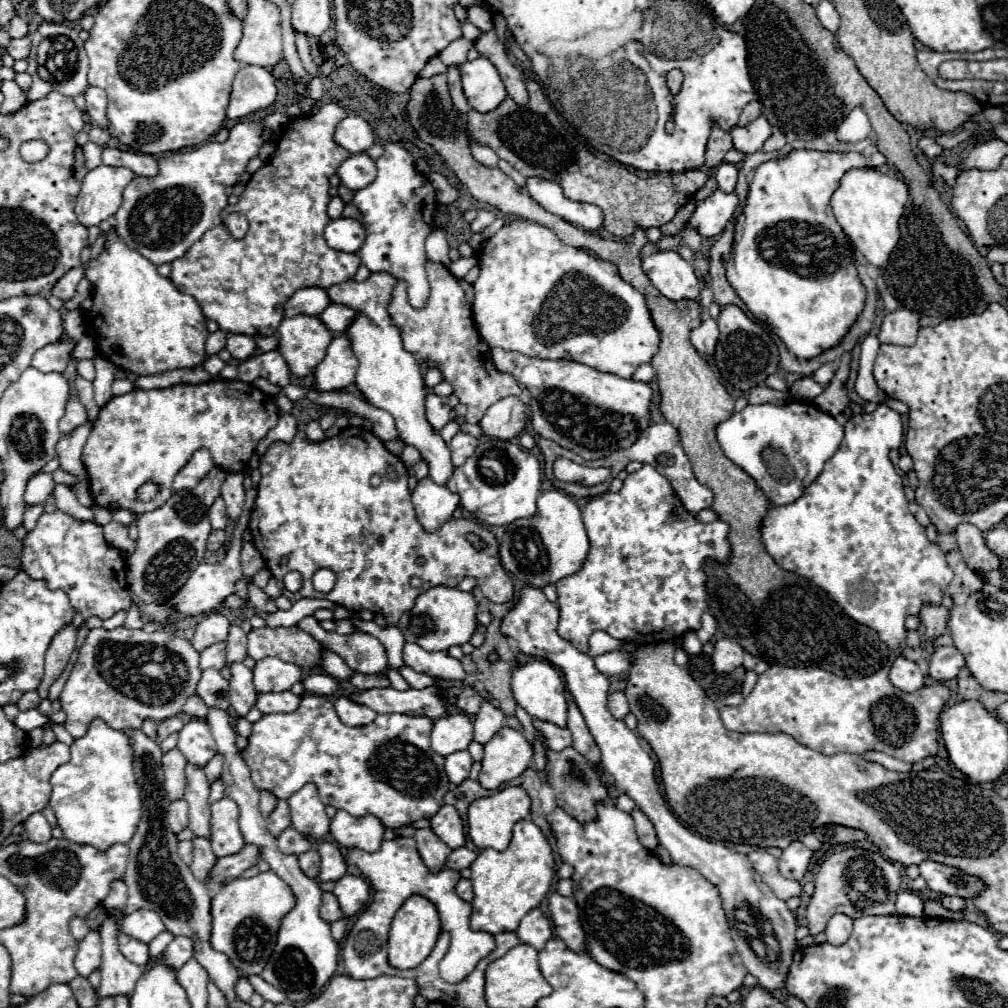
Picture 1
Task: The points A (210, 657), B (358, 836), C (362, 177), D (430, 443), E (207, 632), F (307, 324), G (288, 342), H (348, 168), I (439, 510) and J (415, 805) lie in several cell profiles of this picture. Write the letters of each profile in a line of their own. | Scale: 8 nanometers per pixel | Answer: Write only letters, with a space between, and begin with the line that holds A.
A
B
C H
D
E
F G
I
J

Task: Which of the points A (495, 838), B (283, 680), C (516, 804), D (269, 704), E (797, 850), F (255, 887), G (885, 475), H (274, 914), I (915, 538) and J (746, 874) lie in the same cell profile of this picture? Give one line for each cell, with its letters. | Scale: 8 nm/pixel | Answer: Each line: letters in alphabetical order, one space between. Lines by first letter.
A C
B
D
E
F H
G I
J

